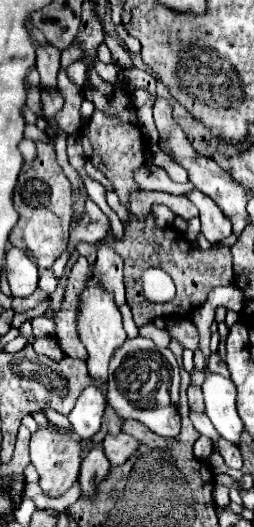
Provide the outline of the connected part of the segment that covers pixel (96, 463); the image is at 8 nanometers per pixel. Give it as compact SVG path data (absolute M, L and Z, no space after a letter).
M102 444L94 446L88 456L82 460L82 468L80 468L80 486L82 486L82 494L92 496L96 490L96 484L108 474L110 470L110 462L102 450Z

